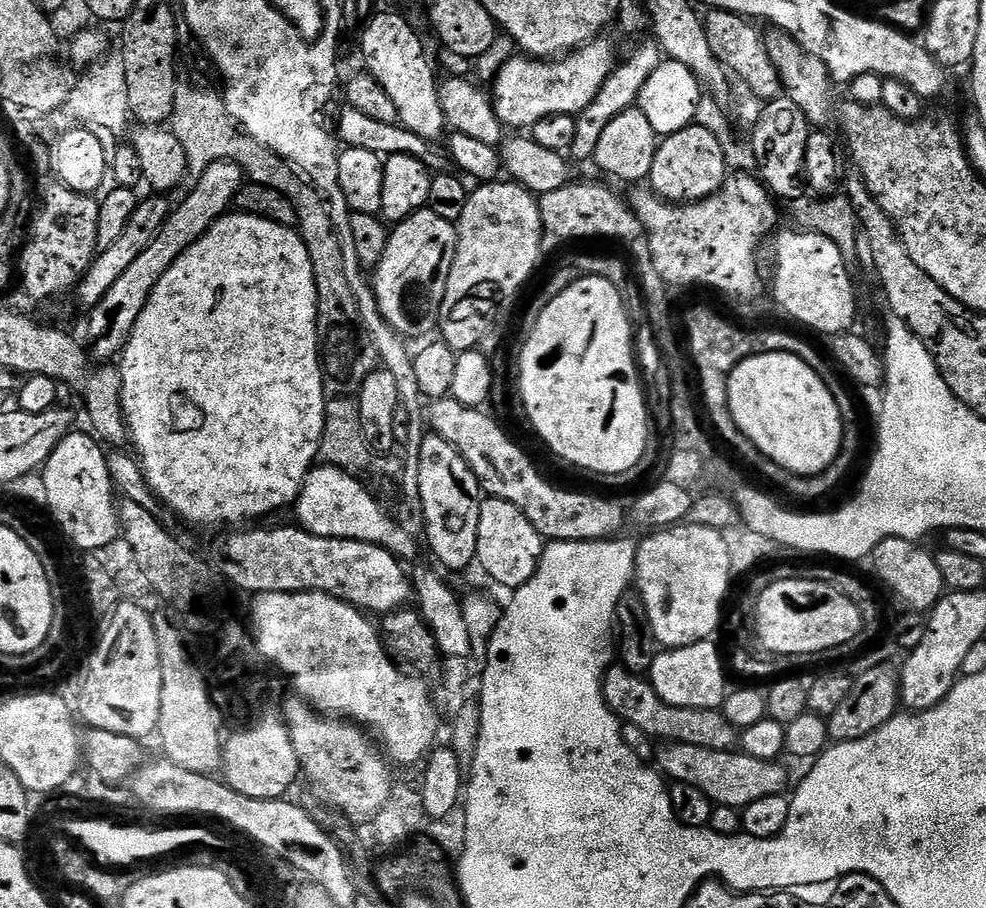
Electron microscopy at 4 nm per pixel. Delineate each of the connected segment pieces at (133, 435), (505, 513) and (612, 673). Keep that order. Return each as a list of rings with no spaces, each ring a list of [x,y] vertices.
[[[236,210],[231,214],[221,216],[219,220],[215,220],[206,230],[206,234],[202,234],[197,238],[174,262],[174,266],[170,266],[166,270],[166,274],[162,274],[158,286],[154,286],[154,290],[150,294],[146,306],[138,314],[138,322],[134,322],[134,330],[126,342],[122,355],[119,357],[118,367],[120,369],[120,405],[124,411],[124,423],[126,425],[127,435],[130,437],[130,444],[132,440],[133,446],[136,447],[134,449],[135,455],[140,461],[140,468],[144,471],[144,477],[150,486],[150,490],[160,499],[161,505],[167,511],[169,508],[174,515],[181,516],[188,524],[197,524],[200,528],[216,528],[219,524],[228,524],[224,526],[244,526],[249,522],[259,521],[256,520],[259,516],[268,516],[271,512],[276,512],[279,508],[286,507],[287,504],[288,507],[295,505],[296,499],[300,496],[300,491],[304,485],[304,480],[317,463],[320,439],[323,436],[326,377],[324,375],[324,369],[321,367],[318,316],[319,292],[316,289],[314,266],[311,265],[310,254],[306,250],[304,239],[300,237],[299,231],[287,228],[281,224],[275,224],[261,216],[253,216],[251,212]]]
[[[495,498],[485,499],[481,503],[476,564],[494,583],[501,584],[507,590],[515,590],[530,582],[545,547],[544,537],[534,530],[530,518],[526,518],[518,506]]]
[[[623,666],[609,667],[608,671],[604,673],[604,701],[608,703],[608,708],[616,715],[617,720],[625,725],[633,724],[638,731],[645,732],[648,736],[657,736],[660,742],[702,746],[706,750],[715,752],[731,752],[737,747],[737,729],[733,728],[732,723],[724,717],[723,711],[714,708],[675,708],[670,706],[666,702],[662,702],[662,698],[658,698],[651,679]]]

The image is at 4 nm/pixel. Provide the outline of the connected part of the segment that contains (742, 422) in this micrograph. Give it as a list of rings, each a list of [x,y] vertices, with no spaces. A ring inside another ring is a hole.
[[[767,352],[766,354],[758,354],[746,358],[738,367],[732,371],[728,379],[728,408],[732,411],[732,417],[736,425],[742,430],[745,441],[757,448],[766,458],[770,458],[778,466],[782,466],[785,472],[793,472],[799,476],[817,476],[822,470],[826,470],[834,462],[834,458],[838,458],[840,447],[844,441],[844,423],[838,414],[838,406],[834,402],[834,398],[830,394],[830,390],[826,386],[826,382],[822,379],[814,369],[806,362],[802,362],[802,358],[798,358],[789,352]]]

